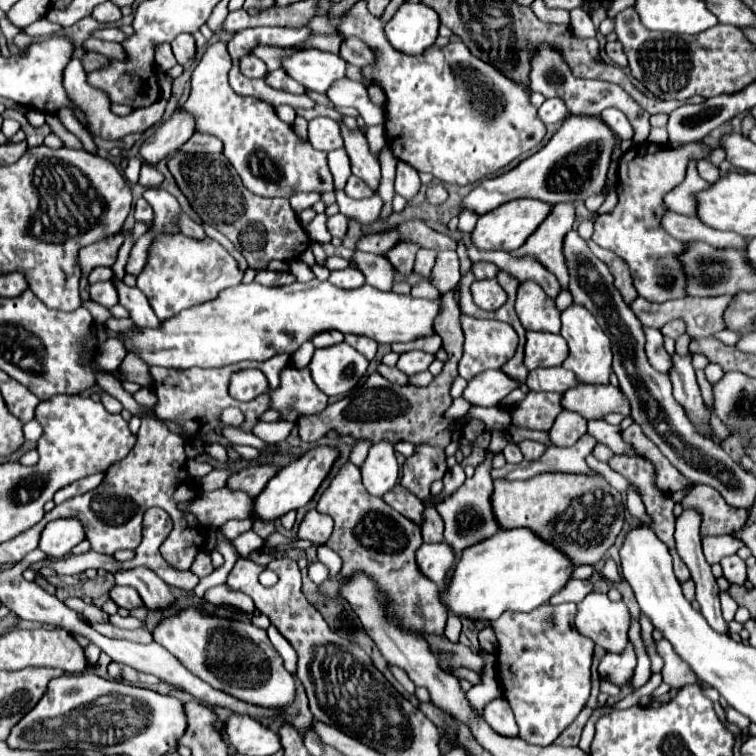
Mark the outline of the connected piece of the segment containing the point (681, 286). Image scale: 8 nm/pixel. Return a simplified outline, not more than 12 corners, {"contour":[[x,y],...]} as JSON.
{"contour":[[634,144],[618,204],[592,240],[624,258],[650,302],[686,296],[664,196],[706,148]]}

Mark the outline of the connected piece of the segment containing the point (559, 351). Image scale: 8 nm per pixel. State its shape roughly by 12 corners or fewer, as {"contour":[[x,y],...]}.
{"contour":[[526,334],[528,370],[562,366],[568,346],[560,334]]}

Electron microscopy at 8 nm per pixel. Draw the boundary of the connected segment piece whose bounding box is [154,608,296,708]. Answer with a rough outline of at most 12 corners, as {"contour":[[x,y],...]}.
{"contour":[[188,608],[154,640],[234,698],[296,698],[266,630]]}

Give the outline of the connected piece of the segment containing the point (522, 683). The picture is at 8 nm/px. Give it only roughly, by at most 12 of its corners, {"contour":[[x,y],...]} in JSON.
{"contour":[[576,604],[502,614],[498,678],[526,742],[590,696]]}

